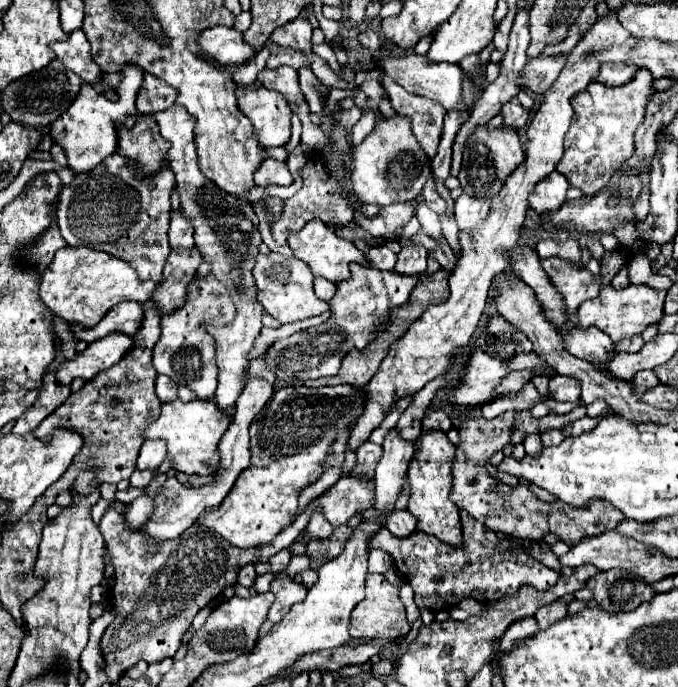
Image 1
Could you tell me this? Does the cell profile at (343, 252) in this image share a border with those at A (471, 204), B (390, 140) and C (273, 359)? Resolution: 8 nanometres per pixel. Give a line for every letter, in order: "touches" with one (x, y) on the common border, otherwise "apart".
A: apart
B: apart
C: touches (349, 269)

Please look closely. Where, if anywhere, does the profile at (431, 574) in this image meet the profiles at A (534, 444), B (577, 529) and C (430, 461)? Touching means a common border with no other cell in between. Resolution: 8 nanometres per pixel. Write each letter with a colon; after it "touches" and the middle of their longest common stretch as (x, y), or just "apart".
A: apart
B: touches (478, 520)
C: touches (443, 541)

